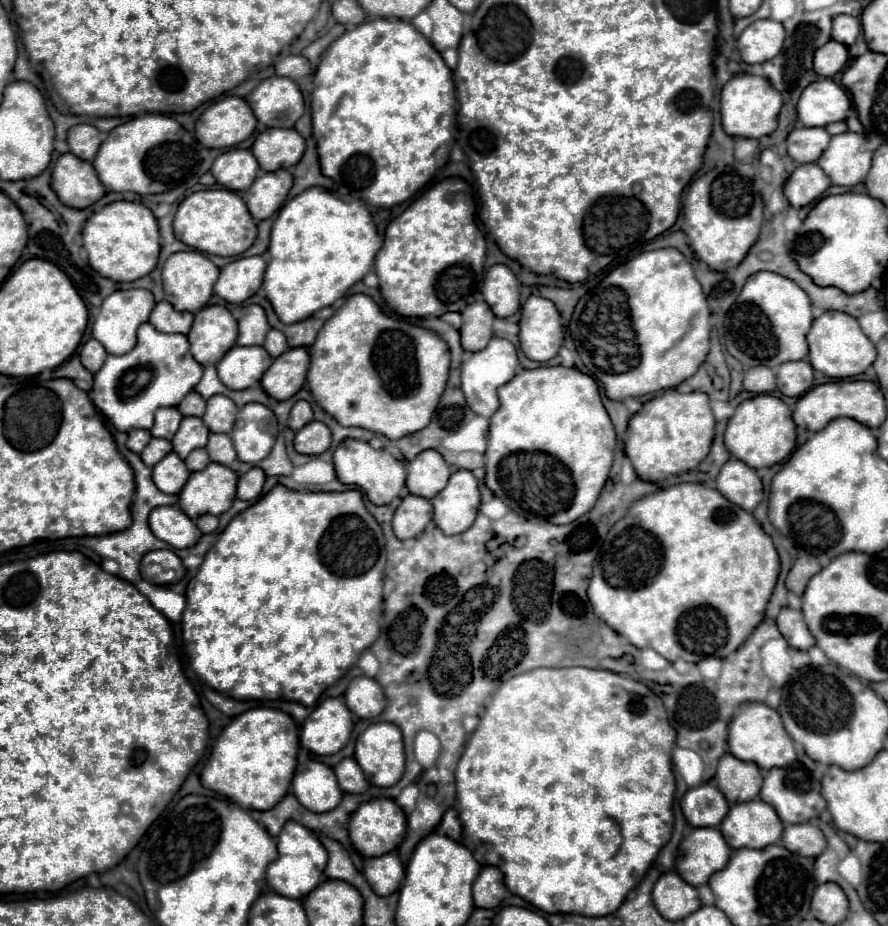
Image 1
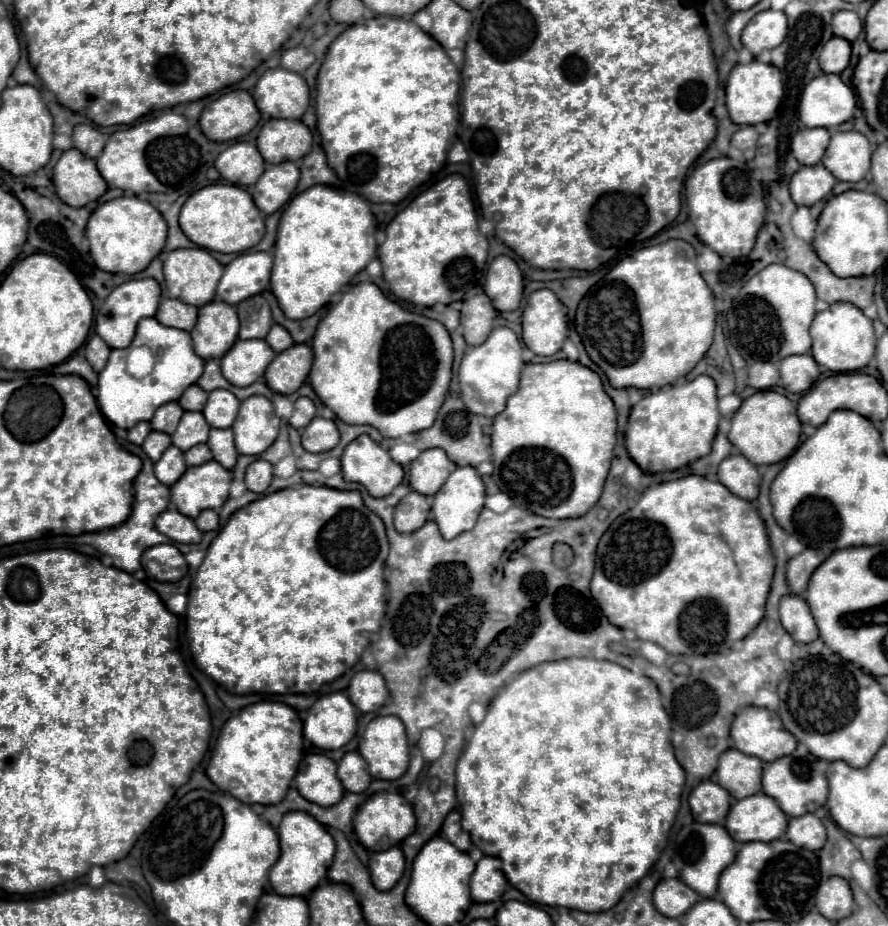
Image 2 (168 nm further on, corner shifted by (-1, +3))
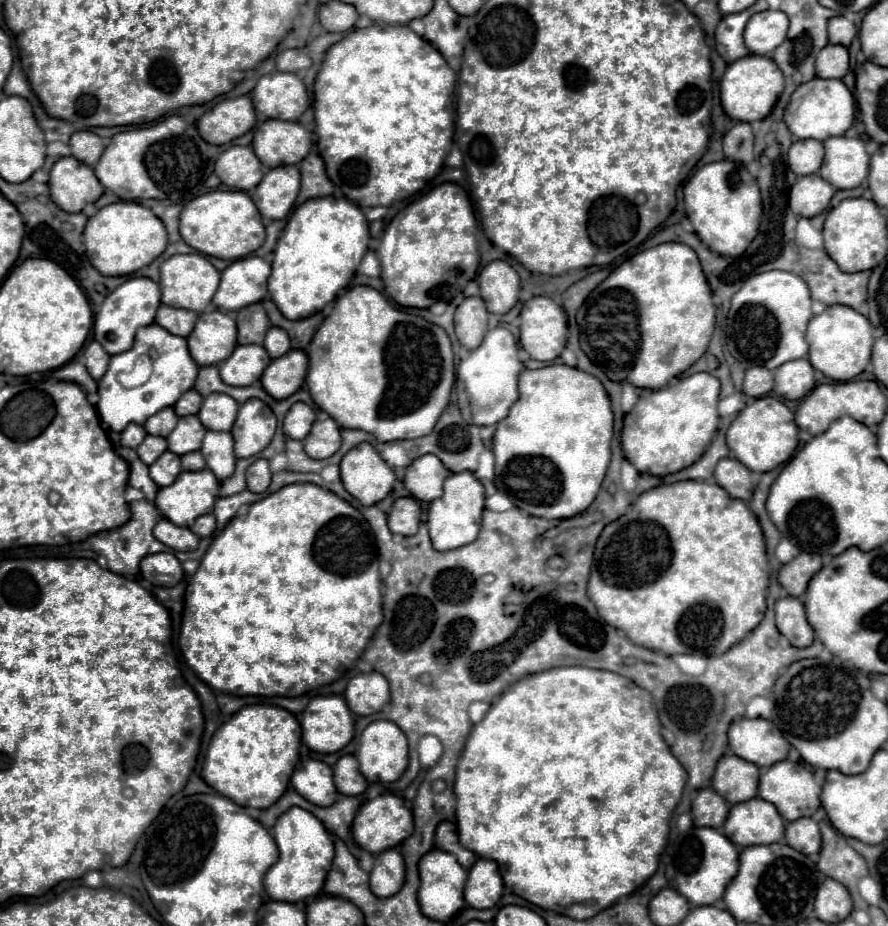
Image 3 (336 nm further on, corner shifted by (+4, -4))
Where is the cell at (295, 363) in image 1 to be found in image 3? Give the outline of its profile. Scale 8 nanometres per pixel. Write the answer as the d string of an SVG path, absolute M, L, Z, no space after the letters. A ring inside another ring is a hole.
M291 349L289 353L271 361L265 369L261 383L265 391L275 399L287 399L297 389L301 389L307 373L307 355L301 349Z

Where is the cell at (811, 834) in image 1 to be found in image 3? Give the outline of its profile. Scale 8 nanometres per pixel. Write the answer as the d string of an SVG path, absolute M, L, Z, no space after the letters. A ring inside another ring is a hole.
M809 817L797 819L793 823L787 823L785 841L791 847L797 847L797 851L805 851L805 855L819 853L819 849L821 849L819 825L813 819L809 819Z

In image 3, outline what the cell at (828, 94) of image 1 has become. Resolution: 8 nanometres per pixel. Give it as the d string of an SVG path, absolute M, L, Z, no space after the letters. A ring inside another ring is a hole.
M819 77L799 85L791 95L783 113L785 125L797 139L817 139L817 141L825 141L827 137L833 135L845 135L845 131L853 125L853 119L855 119L855 99L851 91L845 87L845 83L841 79L819 79Z

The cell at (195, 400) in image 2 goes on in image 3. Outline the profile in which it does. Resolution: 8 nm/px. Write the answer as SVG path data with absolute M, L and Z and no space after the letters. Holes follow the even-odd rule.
M189 389L177 403L175 403L175 411L177 415L195 415L199 413L201 409L201 403L203 403L203 397L195 391L195 389Z

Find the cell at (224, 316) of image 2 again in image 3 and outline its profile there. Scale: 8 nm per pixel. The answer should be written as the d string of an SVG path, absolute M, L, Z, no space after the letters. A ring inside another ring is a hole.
M221 311L203 313L193 333L187 337L187 343L197 365L217 365L225 361L237 345L235 321Z

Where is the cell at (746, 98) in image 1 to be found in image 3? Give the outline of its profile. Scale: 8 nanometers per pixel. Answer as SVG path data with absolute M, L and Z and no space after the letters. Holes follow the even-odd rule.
M747 55L727 65L725 75L721 79L721 105L729 117L753 123L765 119L771 113L781 91L783 73L777 67L777 63L765 55Z

